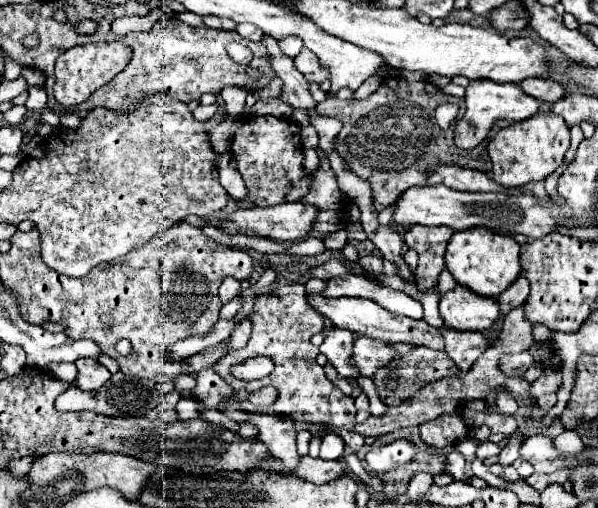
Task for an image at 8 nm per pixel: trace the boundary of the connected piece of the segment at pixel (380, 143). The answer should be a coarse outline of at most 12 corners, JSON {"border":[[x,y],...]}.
{"border":[[386,78],[364,100],[326,98],[336,152],[372,184],[376,212],[434,164],[490,174],[488,140],[456,148],[446,94]]}

